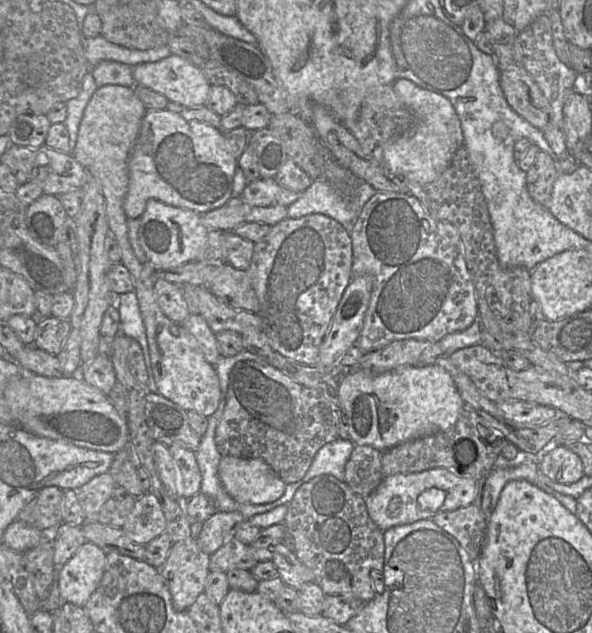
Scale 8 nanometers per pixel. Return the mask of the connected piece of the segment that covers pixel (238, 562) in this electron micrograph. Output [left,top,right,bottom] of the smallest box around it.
[210,537,257,572]

